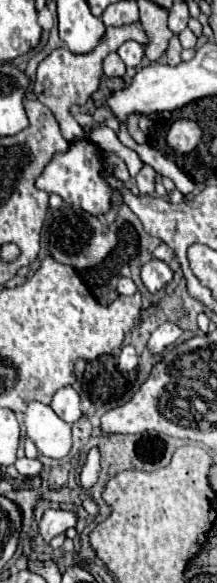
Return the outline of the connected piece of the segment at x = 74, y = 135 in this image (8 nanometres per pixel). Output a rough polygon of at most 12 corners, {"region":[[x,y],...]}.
{"region":[[141,22],[107,26],[87,56],[57,48],[39,64],[35,96],[69,142],[87,140],[69,112],[99,88],[105,56],[149,42]]}

